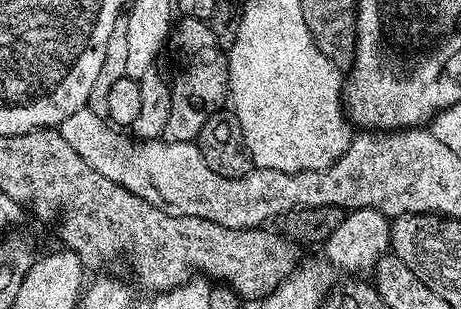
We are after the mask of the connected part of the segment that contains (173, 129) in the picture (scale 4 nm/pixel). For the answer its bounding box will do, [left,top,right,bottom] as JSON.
[161,18,230,143]

